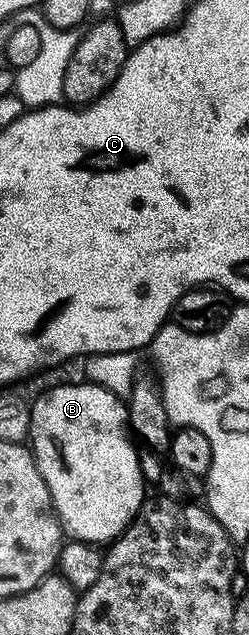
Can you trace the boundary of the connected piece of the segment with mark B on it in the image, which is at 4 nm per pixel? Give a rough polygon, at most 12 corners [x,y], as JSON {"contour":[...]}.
{"contour":[[58,385],[29,448],[75,541],[113,542],[147,500],[123,398]]}

